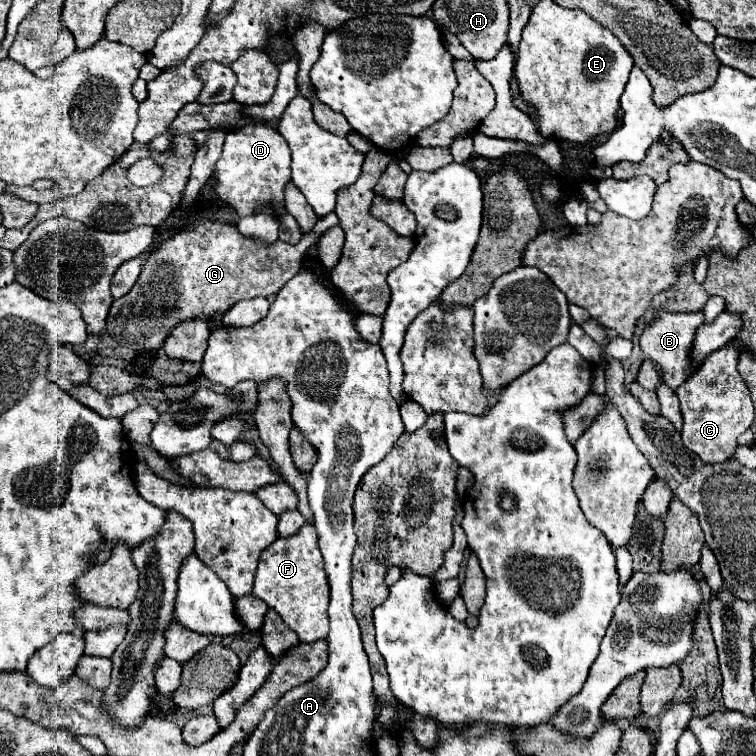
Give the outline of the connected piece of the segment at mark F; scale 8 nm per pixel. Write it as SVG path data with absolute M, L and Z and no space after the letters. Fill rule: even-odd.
M304 524L290 538L276 538L260 556L252 596L264 600L294 630L300 642L316 642L328 636L328 580L324 574L318 536L312 524Z

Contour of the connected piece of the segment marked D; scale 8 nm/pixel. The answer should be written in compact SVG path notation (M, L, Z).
M248 122L240 130L232 130L224 140L222 158L216 164L216 192L240 216L264 212L280 216L284 208L284 186L290 180L288 142L278 130L264 122Z

